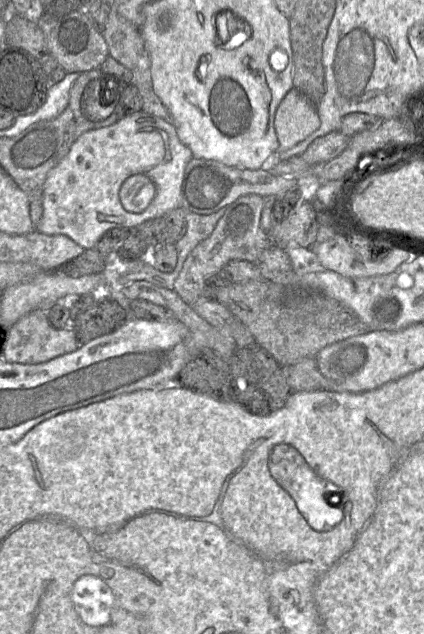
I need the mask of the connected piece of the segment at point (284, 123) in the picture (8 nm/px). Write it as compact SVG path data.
M293 87L280 102L274 118L278 148L265 162L262 169L271 171L279 163L280 154L288 150L320 127L320 119L314 103Z

